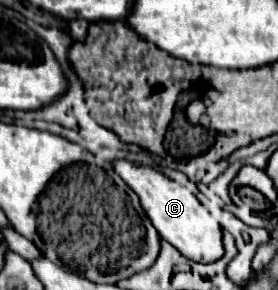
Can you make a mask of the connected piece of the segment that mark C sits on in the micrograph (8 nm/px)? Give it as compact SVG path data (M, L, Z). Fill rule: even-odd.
M116 160L114 170L140 196L142 208L152 220L154 228L160 232L160 236L174 248L178 248L186 258L202 264L212 264L212 260L220 260L220 256L224 256L220 224L188 188L176 184L154 168L132 164L126 160Z

